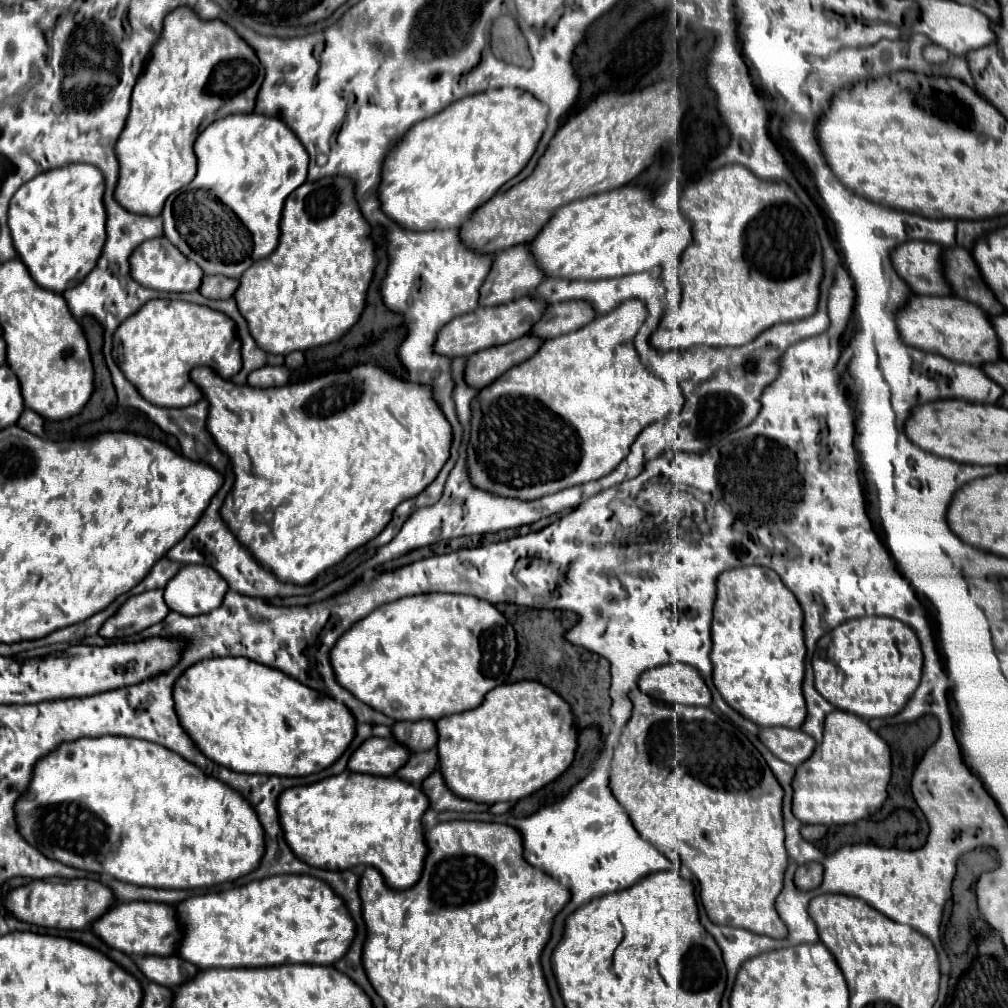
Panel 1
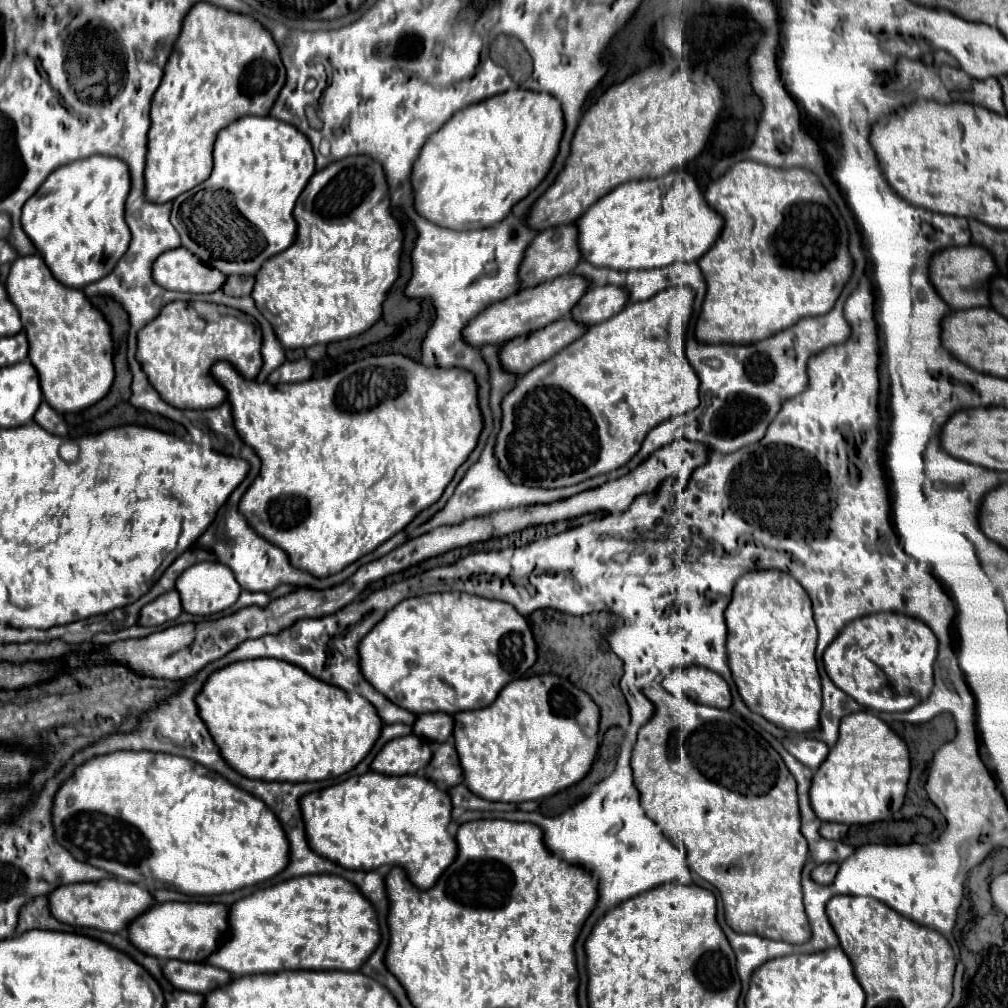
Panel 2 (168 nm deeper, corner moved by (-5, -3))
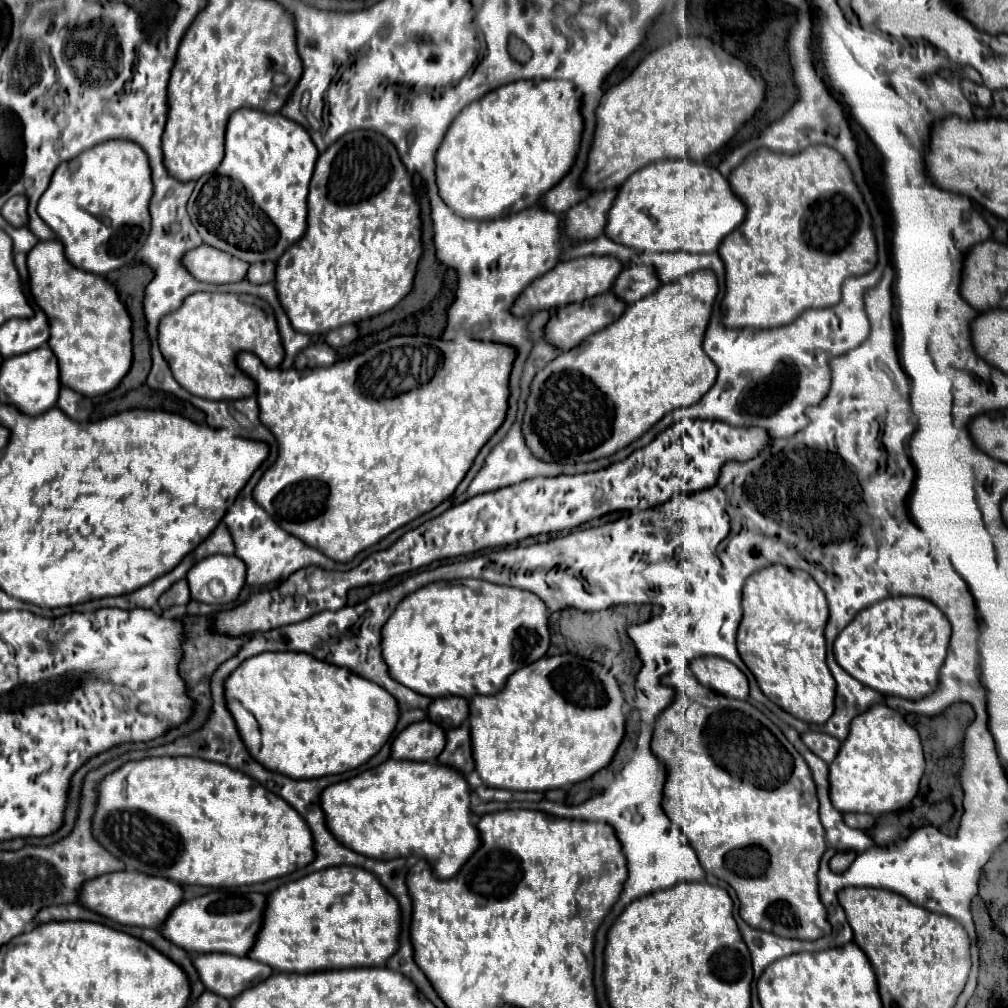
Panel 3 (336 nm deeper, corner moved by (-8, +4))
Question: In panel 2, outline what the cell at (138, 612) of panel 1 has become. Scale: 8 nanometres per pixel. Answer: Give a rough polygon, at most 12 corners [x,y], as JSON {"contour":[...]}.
{"contour":[[161,594],[141,608],[139,626],[161,626],[181,614],[179,594]]}

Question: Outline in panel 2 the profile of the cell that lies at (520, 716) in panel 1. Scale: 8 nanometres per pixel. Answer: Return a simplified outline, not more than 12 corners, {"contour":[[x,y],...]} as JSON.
{"contour":[[553,674],[457,712],[475,796],[569,788],[599,746],[597,706]]}

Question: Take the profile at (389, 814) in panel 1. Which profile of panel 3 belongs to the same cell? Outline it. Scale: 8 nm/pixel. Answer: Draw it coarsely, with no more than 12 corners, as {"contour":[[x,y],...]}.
{"contour":[[394,761],[322,793],[372,859],[454,877],[480,847],[466,777]]}

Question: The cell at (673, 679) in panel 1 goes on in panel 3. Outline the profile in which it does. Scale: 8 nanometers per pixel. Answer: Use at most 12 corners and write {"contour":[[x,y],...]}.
{"contour":[[698,657],[702,685],[748,699],[746,675],[722,657]]}

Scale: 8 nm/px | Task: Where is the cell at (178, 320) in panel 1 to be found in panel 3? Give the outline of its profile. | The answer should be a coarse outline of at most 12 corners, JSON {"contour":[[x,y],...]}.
{"contour":[[194,293],[160,321],[176,381],[244,399],[240,351],[284,359],[276,315],[252,295]]}

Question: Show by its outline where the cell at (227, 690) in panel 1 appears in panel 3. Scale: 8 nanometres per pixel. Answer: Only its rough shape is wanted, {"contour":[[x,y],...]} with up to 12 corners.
{"contour":[[300,651],[226,679],[240,735],[292,779],[352,771],[398,723],[378,683]]}

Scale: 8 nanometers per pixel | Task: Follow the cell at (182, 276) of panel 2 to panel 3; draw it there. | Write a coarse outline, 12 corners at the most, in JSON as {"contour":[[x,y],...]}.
{"contour":[[210,245],[184,257],[206,283],[246,279],[250,263]]}

